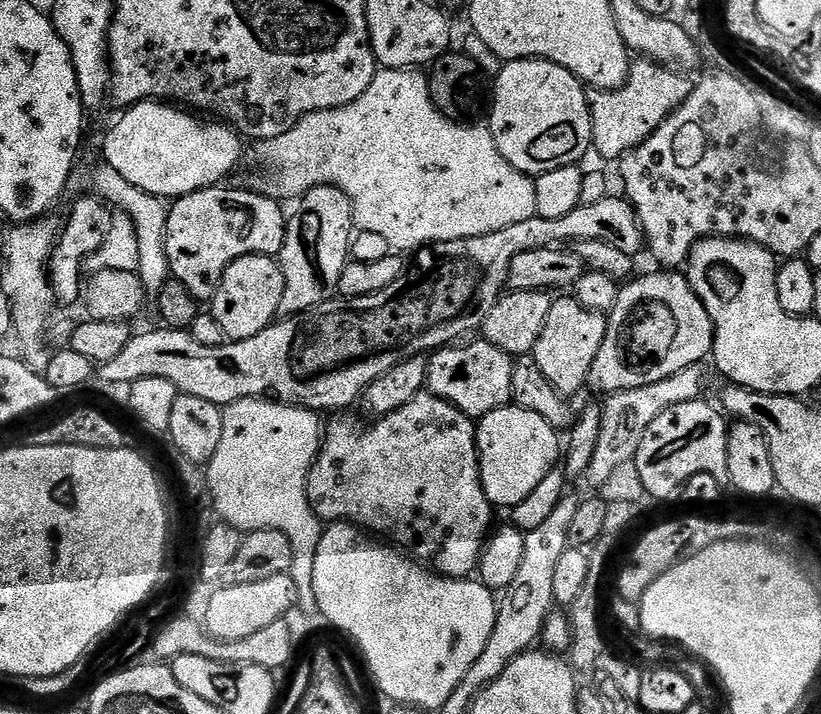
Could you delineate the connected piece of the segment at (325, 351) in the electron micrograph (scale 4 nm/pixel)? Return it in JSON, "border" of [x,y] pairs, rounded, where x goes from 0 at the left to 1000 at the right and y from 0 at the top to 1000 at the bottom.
{"border":[[[743,272],[733,283],[727,283],[725,289],[709,289],[708,286],[705,286],[699,294],[694,294],[694,300],[688,300],[686,305],[660,305],[659,303],[650,301],[646,304],[646,307],[641,311],[626,311],[626,317],[616,317],[616,322],[607,322],[602,328],[587,328],[582,333],[563,333],[562,336],[549,336],[548,339],[538,339],[537,342],[527,342],[525,345],[518,346],[515,352],[510,354],[510,359],[513,357],[512,371],[509,371],[508,375],[503,378],[503,381],[501,377],[501,380],[498,380],[496,385],[491,387],[490,389],[485,389],[485,395],[480,395],[475,401],[470,401],[470,406],[460,406],[460,412],[446,412],[445,415],[437,415],[436,417],[406,417],[403,420],[398,420],[398,423],[396,423],[395,426],[389,426],[387,430],[379,431],[376,437],[364,437],[362,443],[352,443],[350,445],[337,447],[324,462],[319,462],[314,468],[309,468],[309,473],[300,473],[298,476],[285,476],[281,479],[274,479],[270,485],[266,485],[264,487],[262,487],[261,485],[246,485],[246,479],[236,479],[233,464],[229,462],[216,462],[213,459],[207,459],[203,457],[195,457],[195,461],[192,461],[191,465],[167,464],[158,473],[158,479],[153,479],[153,486],[151,486],[151,489],[149,489],[149,492],[146,492],[143,499],[140,499],[139,501],[134,501],[134,507],[121,511],[119,532],[122,527],[122,532],[127,538],[147,538],[147,541],[155,541],[157,538],[162,538],[163,535],[168,535],[173,529],[202,529],[202,535],[212,535],[212,541],[216,543],[216,546],[218,546],[220,552],[225,555],[235,555],[236,557],[251,557],[251,563],[261,563],[262,566],[269,569],[276,569],[284,566],[285,563],[290,563],[291,560],[305,560],[308,557],[335,557],[337,562],[340,562],[340,564],[353,566],[358,571],[376,571],[380,577],[384,577],[386,580],[396,580],[395,577],[404,577],[400,580],[409,580],[413,578],[415,574],[428,573],[424,570],[426,570],[428,566],[432,563],[432,560],[435,564],[435,562],[437,562],[440,556],[442,556],[443,548],[448,542],[451,542],[451,539],[454,538],[457,532],[459,532],[460,529],[465,529],[465,524],[470,524],[475,518],[480,518],[480,513],[485,513],[492,504],[498,504],[499,501],[504,501],[505,499],[516,499],[518,496],[525,496],[542,485],[549,483],[552,479],[559,478],[562,473],[565,473],[559,473],[559,471],[565,471],[569,468],[569,465],[577,464],[579,459],[580,464],[588,461],[592,445],[597,440],[597,434],[602,434],[602,429],[605,423],[609,422],[610,415],[615,413],[619,385],[621,384],[621,367],[626,367],[626,361],[631,361],[631,356],[636,356],[641,350],[655,350],[657,347],[671,347],[674,345],[682,345],[688,340],[686,336],[693,336],[693,339],[700,339],[704,336],[722,336],[724,339],[738,339],[743,345],[750,346],[752,350],[758,350],[758,356],[762,356],[767,360],[773,360],[776,357],[775,352],[777,352],[778,347],[781,352],[782,347],[782,326],[780,324],[780,312],[777,312],[777,310],[775,308],[775,296],[770,293],[770,287],[765,284],[764,279],[756,277],[754,273],[752,275],[753,276],[750,276],[750,272]]]}

